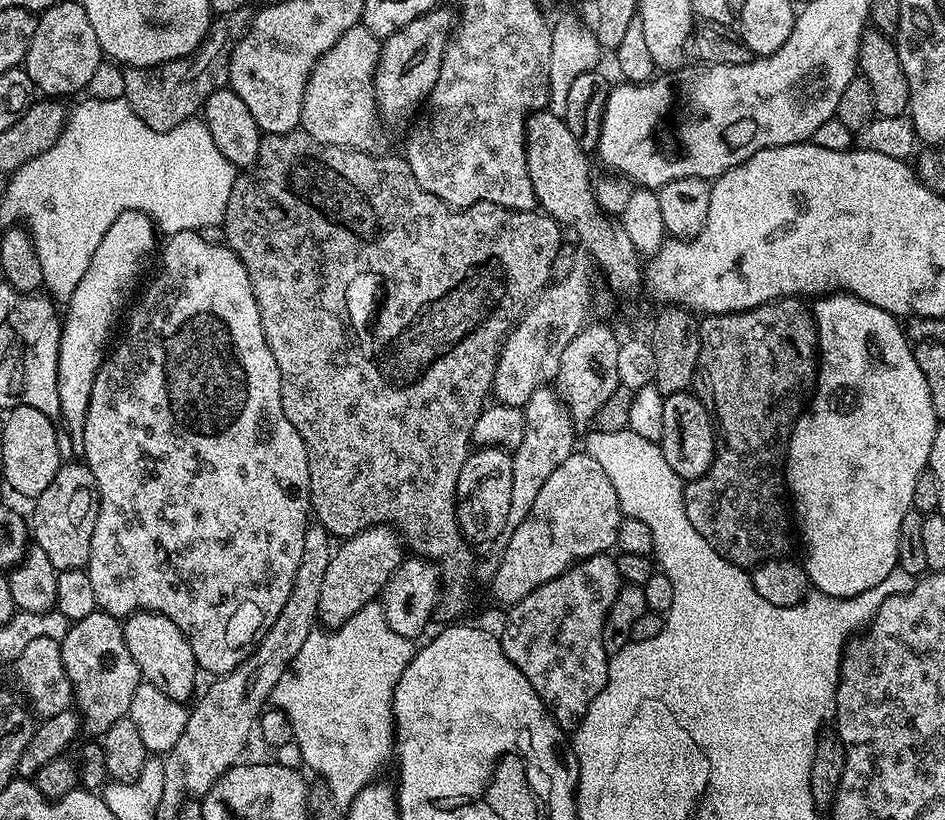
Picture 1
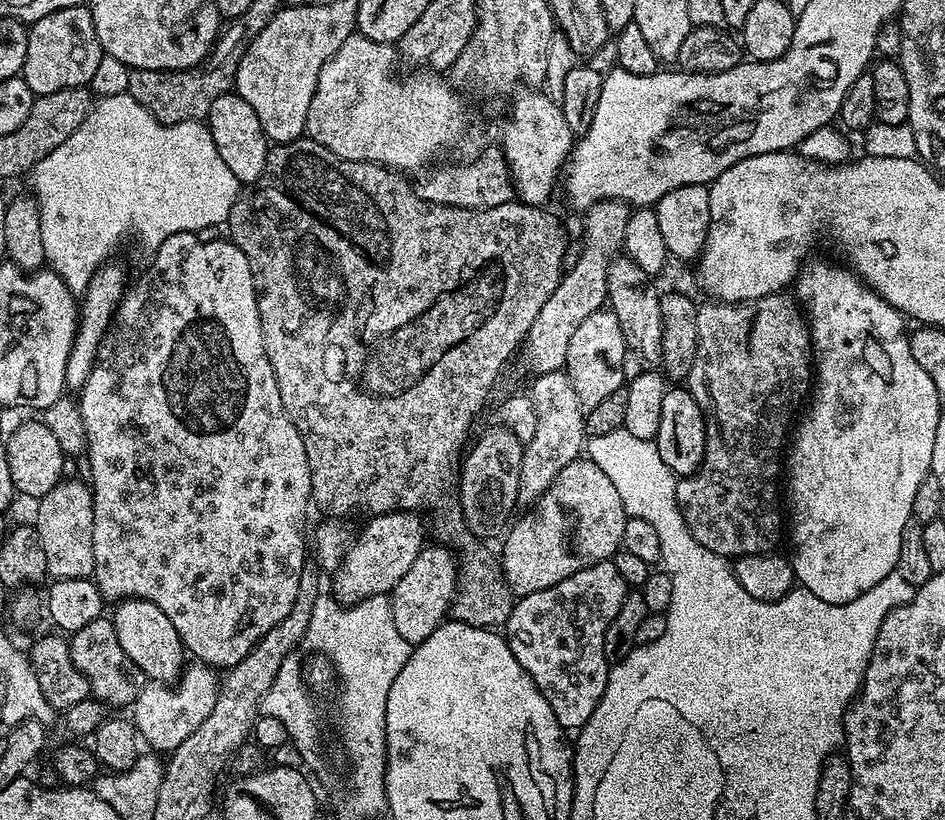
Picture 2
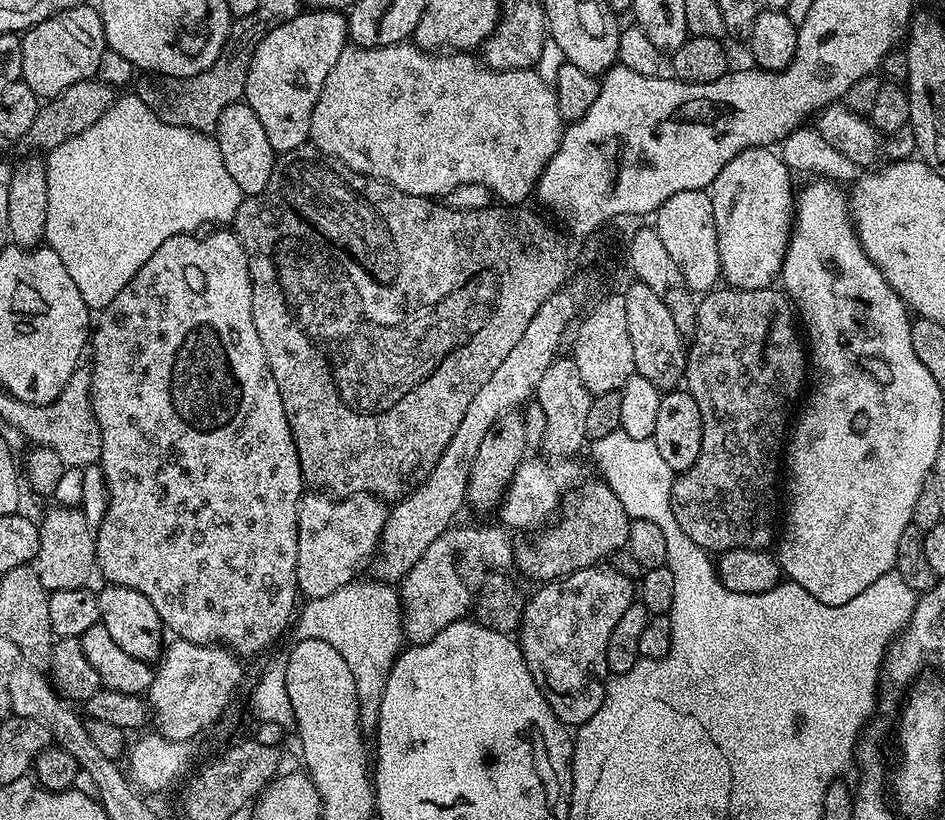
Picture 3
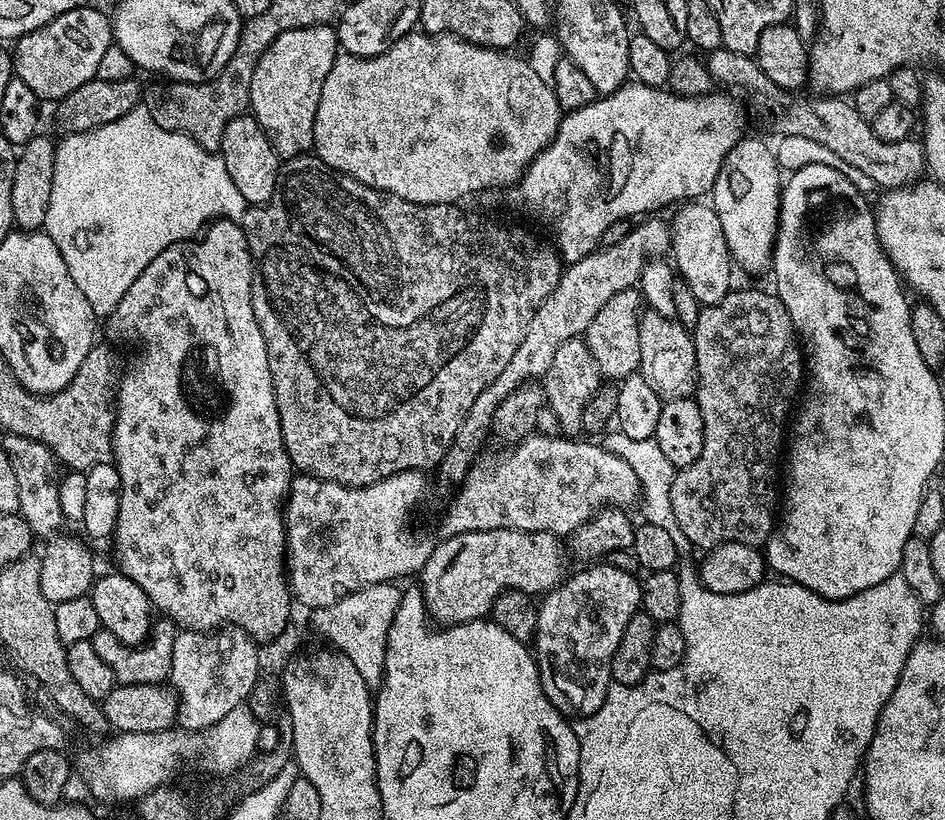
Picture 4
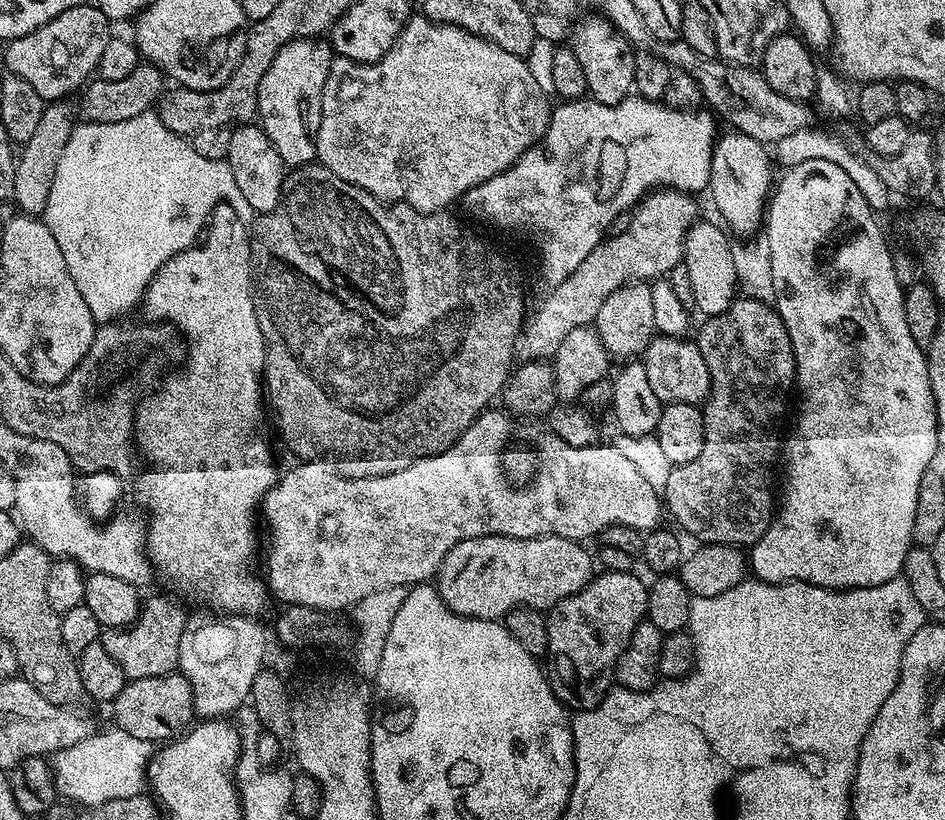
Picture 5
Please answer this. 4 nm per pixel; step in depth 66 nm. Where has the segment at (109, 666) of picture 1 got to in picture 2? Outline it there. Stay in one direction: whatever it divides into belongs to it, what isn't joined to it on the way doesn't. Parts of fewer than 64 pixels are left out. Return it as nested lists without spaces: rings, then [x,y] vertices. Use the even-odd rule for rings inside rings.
[[[107,615],[98,617],[87,626],[82,626],[82,630],[71,633],[68,640],[70,646],[70,658],[74,666],[88,679],[88,691],[95,699],[101,700],[105,706],[112,704],[116,708],[131,706],[138,698],[138,694],[144,689],[146,678],[134,662],[118,646],[118,634],[114,630],[111,619]]]

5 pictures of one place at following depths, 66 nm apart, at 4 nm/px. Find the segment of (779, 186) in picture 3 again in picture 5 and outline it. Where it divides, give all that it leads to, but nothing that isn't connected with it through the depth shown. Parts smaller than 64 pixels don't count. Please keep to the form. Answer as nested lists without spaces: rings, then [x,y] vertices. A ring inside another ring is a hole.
[[[735,130],[721,135],[716,141],[716,149],[712,152],[712,179],[710,193],[716,208],[720,211],[719,219],[733,233],[752,232],[761,227],[766,216],[766,205],[770,200],[772,188],[772,164],[769,151],[765,145],[754,138]],[[768,152],[768,154],[767,154]],[[768,156],[769,160],[768,161]],[[769,191],[769,192],[768,192]],[[724,220],[725,221],[724,221]],[[728,224],[729,225],[728,225]],[[732,228],[733,229],[732,229]]]

